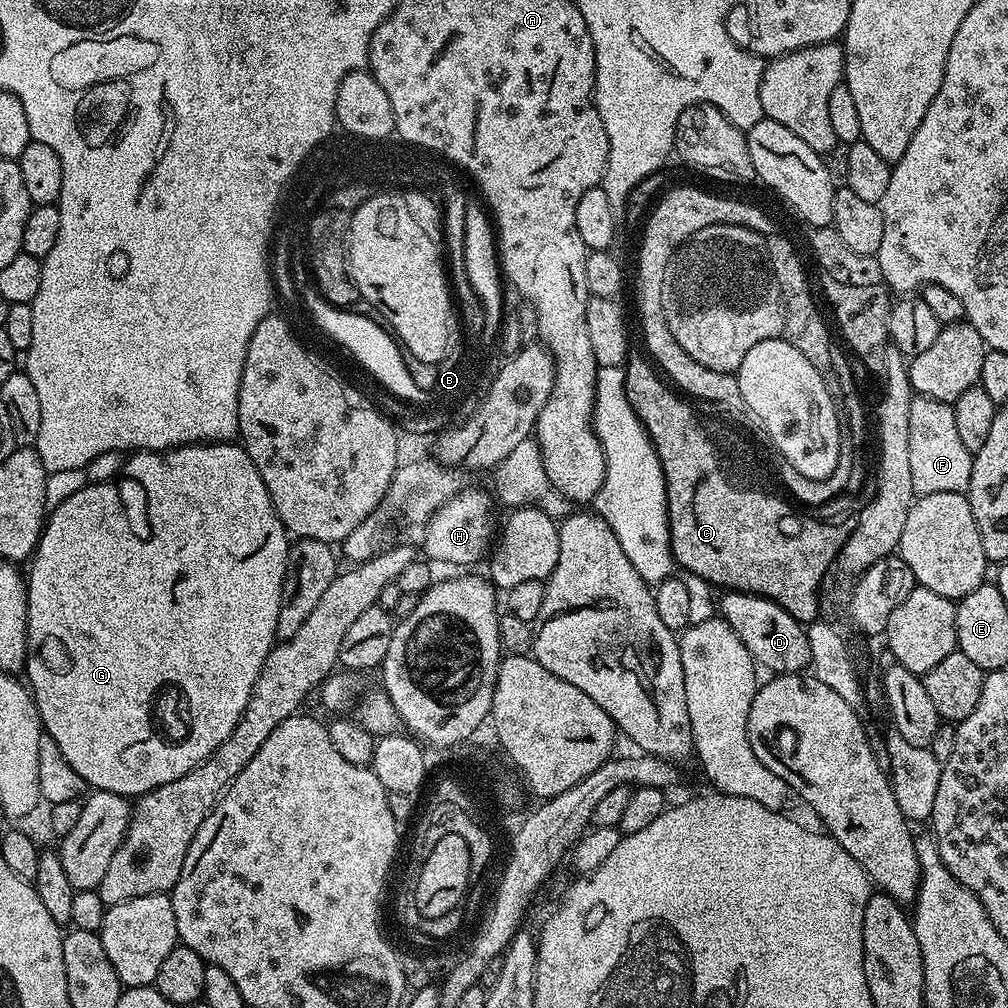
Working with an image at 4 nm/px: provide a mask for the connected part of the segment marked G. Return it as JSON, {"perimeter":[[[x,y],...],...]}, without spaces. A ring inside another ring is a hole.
{"perimeter":[[[205,442],[202,444],[184,444],[181,448],[169,448],[167,452],[145,452],[136,450],[125,459],[124,471],[115,480],[106,484],[85,483],[85,488],[80,488],[77,492],[72,492],[56,509],[51,509],[44,525],[44,531],[40,533],[40,541],[36,543],[36,550],[30,557],[32,569],[26,572],[26,587],[28,589],[28,613],[26,614],[26,630],[28,631],[28,655],[24,661],[23,671],[28,672],[27,687],[30,689],[33,700],[36,701],[36,714],[40,718],[43,731],[48,732],[53,738],[53,744],[58,750],[62,750],[62,755],[66,762],[74,768],[85,780],[89,789],[97,792],[113,792],[119,796],[129,798],[139,798],[145,796],[150,790],[158,786],[166,786],[166,782],[174,782],[182,778],[182,774],[190,774],[206,758],[213,756],[230,738],[234,726],[242,718],[246,706],[252,697],[254,682],[258,682],[258,674],[262,670],[262,662],[270,654],[270,650],[277,643],[278,637],[276,627],[278,626],[278,614],[280,613],[280,603],[282,602],[282,590],[284,589],[284,575],[288,565],[288,549],[290,547],[290,533],[278,518],[274,510],[274,502],[266,490],[266,482],[262,482],[262,474],[258,474],[258,466],[250,462],[246,450],[236,442]],[[175,700],[192,700],[192,732],[184,733],[184,727],[188,720],[184,717],[184,712],[176,708]]]}

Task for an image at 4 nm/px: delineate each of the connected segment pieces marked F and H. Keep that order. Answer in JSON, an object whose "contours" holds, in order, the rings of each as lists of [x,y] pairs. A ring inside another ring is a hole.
{"contours":[[[[915,397],[910,408],[910,470],[916,494],[965,493],[970,482],[972,457],[973,453],[962,445],[951,405],[928,397]]],[[[464,488],[457,492],[424,526],[425,557],[436,564],[450,562],[454,566],[468,566],[482,556],[484,558],[489,553],[496,532],[492,504],[494,505],[493,497],[482,490]]]]}

